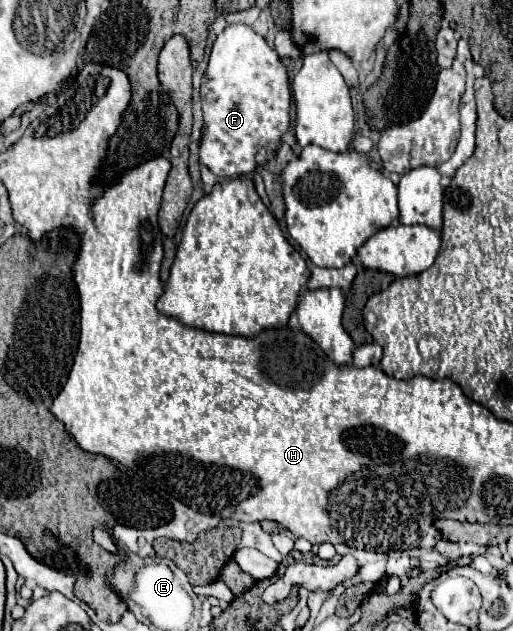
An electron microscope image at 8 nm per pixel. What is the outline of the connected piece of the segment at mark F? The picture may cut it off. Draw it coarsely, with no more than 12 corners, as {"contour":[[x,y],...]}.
{"contour":[[250,24],[214,40],[200,162],[232,178],[290,124],[288,74]]}

